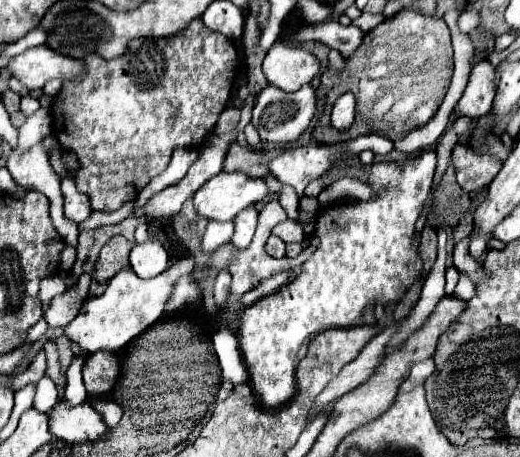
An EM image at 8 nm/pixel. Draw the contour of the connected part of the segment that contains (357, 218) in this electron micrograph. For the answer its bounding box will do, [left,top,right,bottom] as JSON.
[238,149,436,409]

